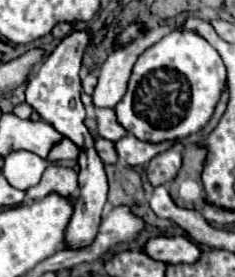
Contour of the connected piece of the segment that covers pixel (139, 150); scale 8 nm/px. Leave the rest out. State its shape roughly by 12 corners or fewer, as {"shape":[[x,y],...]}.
{"shape":[[135,136],[115,142],[121,162],[145,166],[155,154],[171,142],[149,144]]}

